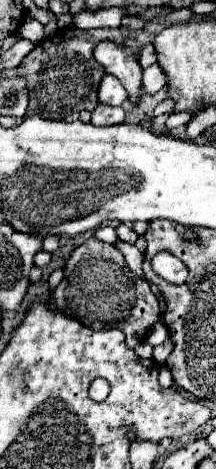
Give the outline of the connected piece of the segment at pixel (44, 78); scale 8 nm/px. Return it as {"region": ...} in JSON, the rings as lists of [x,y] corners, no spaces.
{"region":[[[60,29],[52,39],[40,41],[30,55],[20,63],[18,75],[28,79],[30,105],[28,115],[40,115],[42,119],[64,119],[74,111],[94,111],[98,105],[98,85],[104,77],[104,67],[96,63],[92,51],[100,41],[120,41],[118,29]]]}

